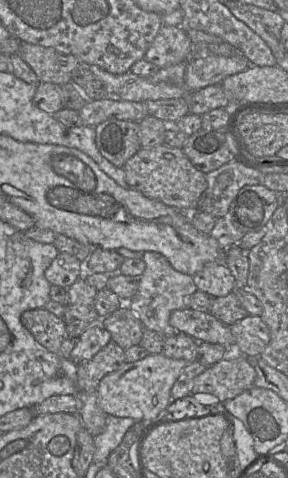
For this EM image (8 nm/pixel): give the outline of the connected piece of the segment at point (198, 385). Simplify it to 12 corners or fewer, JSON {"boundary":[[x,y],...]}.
{"boundary":[[227,349],[193,380],[191,395],[224,403],[252,388],[255,369]]}

